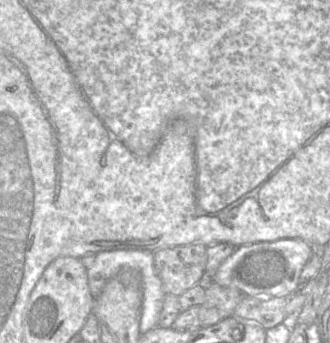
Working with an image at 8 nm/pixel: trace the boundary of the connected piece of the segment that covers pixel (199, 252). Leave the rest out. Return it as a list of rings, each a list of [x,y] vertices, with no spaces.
[[[189,244],[154,251],[154,268],[165,294],[180,296],[207,278],[207,246]]]

